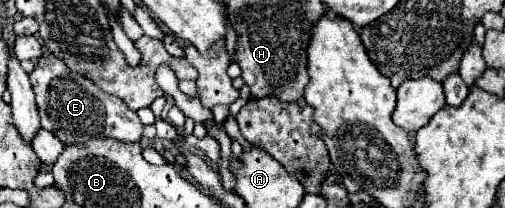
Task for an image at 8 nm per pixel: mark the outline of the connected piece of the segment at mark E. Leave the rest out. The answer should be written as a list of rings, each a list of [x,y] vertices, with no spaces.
[[[52,53],[38,59],[30,81],[36,93],[42,129],[54,133],[62,141],[62,145],[80,145],[96,137],[110,137],[130,143],[142,139],[144,125],[140,123],[138,115],[124,105],[122,99],[104,93],[84,75],[70,71],[66,63],[62,63]]]

